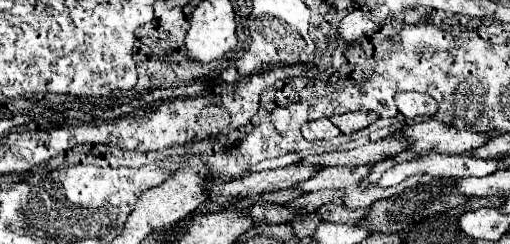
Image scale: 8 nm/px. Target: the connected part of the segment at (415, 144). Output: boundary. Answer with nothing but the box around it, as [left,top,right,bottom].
[402,118,490,156]

